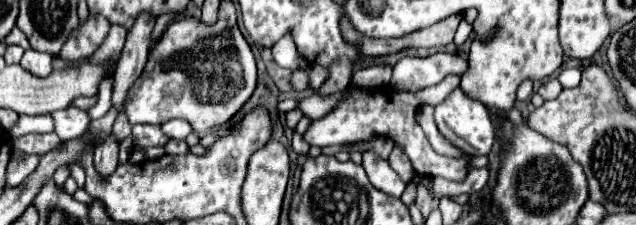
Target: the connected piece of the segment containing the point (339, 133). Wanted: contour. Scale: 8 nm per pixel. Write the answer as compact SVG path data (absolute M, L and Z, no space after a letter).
M448 74L440 84L420 90L420 92L402 92L394 88L386 90L368 90L368 88L346 88L346 98L336 106L334 112L326 114L320 120L314 120L304 132L304 138L310 146L332 146L332 144L354 144L362 140L372 140L374 136L388 136L400 146L404 146L414 170L418 174L440 176L446 180L464 180L468 174L464 158L448 158L430 146L422 128L416 124L416 110L424 104L440 104L452 90L460 86L460 74Z

